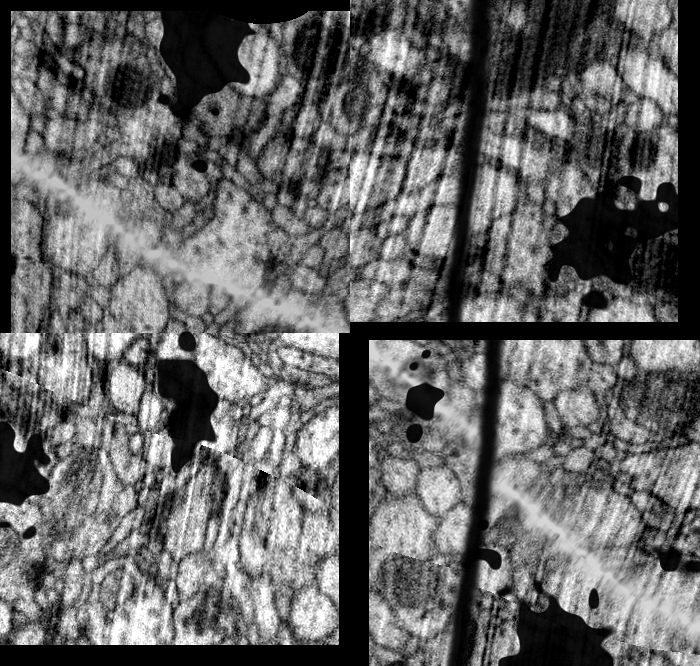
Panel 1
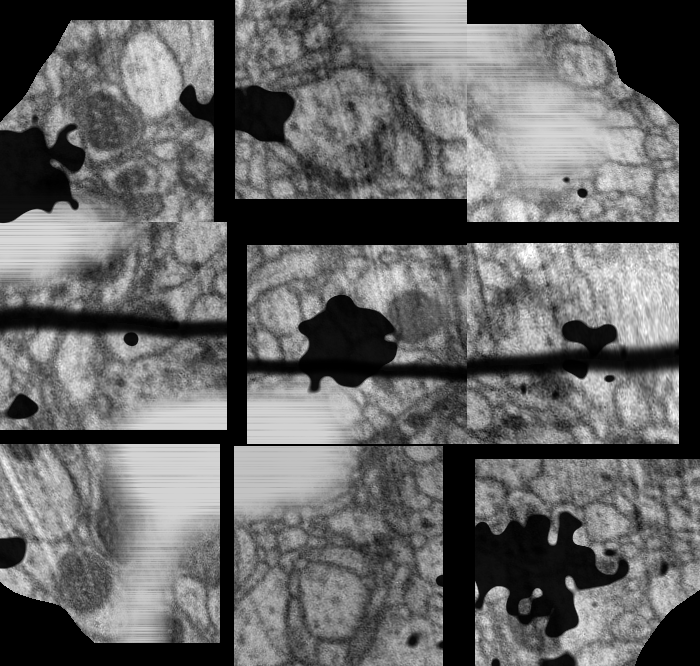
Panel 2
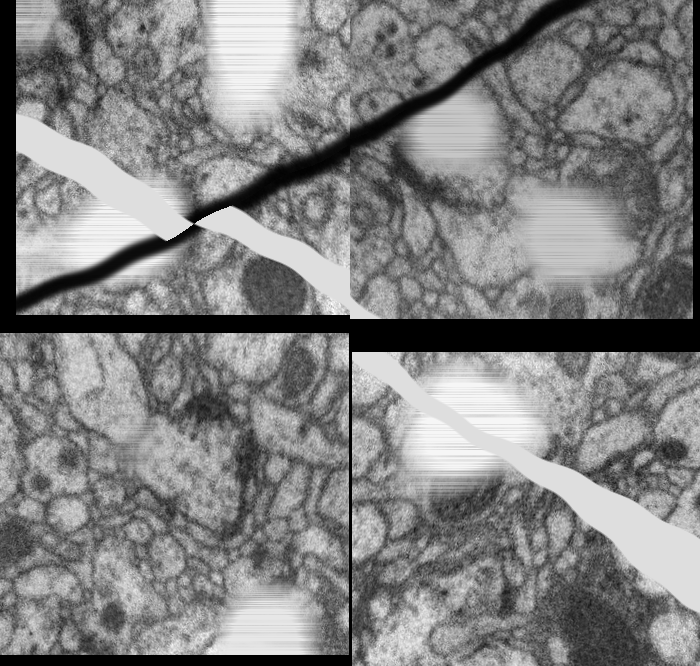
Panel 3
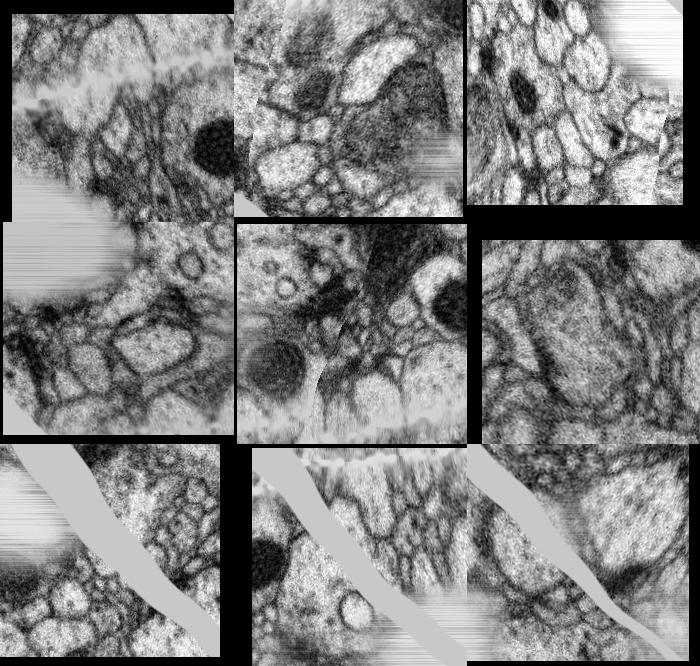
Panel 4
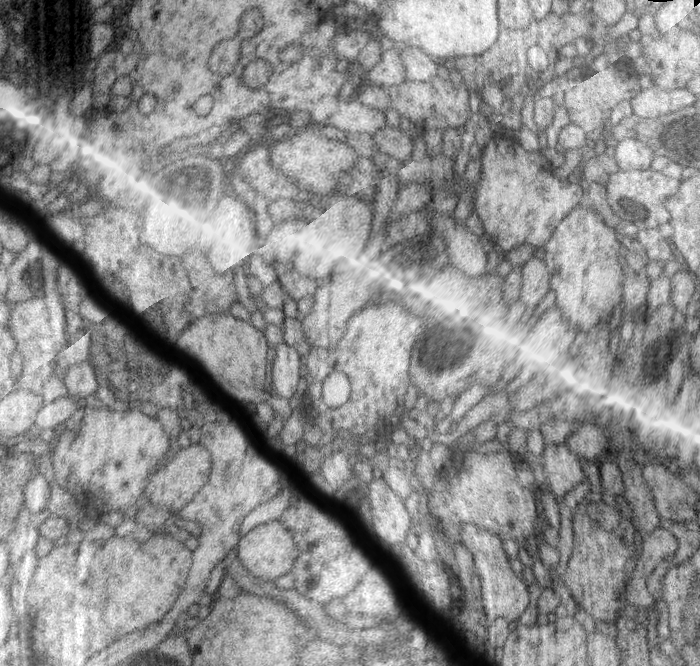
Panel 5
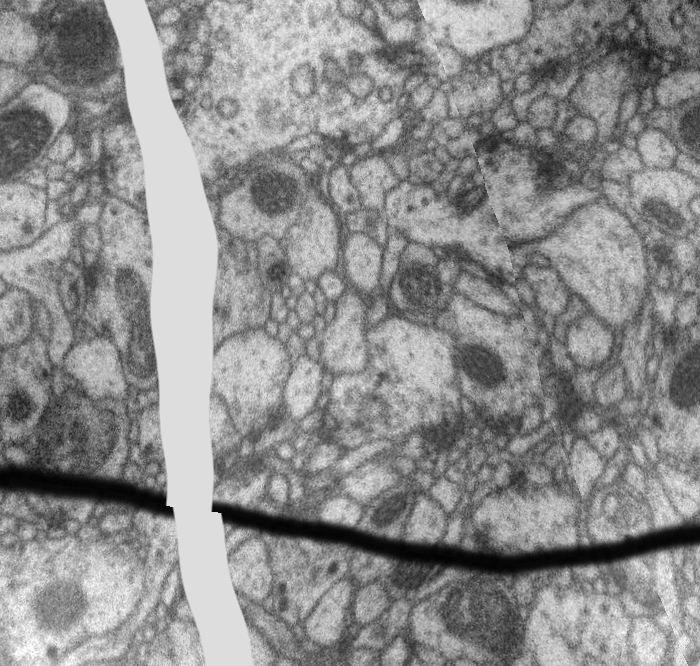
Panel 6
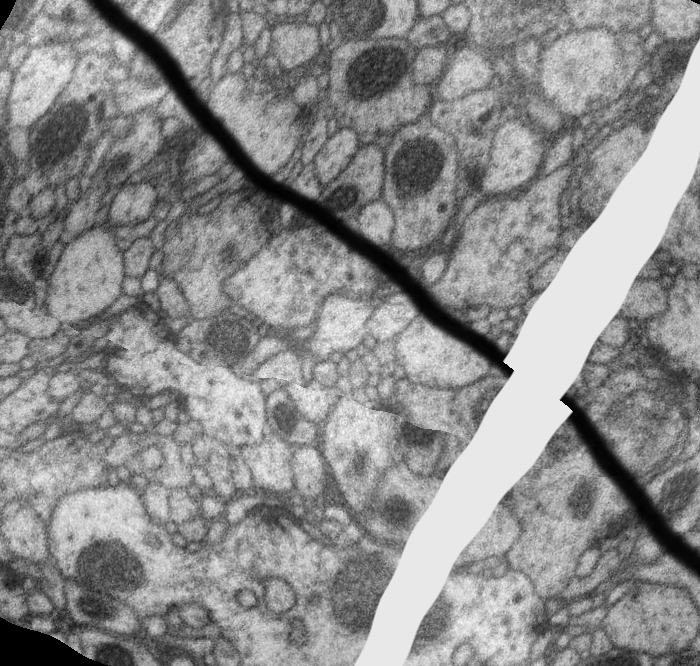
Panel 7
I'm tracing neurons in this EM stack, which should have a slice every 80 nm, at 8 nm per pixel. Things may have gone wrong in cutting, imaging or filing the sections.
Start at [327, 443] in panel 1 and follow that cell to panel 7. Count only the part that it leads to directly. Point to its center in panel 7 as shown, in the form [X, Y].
[331, 160]

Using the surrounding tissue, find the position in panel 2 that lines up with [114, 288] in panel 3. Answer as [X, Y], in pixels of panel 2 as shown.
[485, 210]

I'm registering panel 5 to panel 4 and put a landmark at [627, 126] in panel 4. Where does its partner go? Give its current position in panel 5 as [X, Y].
[293, 560]

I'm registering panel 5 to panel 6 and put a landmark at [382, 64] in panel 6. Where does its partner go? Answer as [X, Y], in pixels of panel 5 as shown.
[319, 27]

